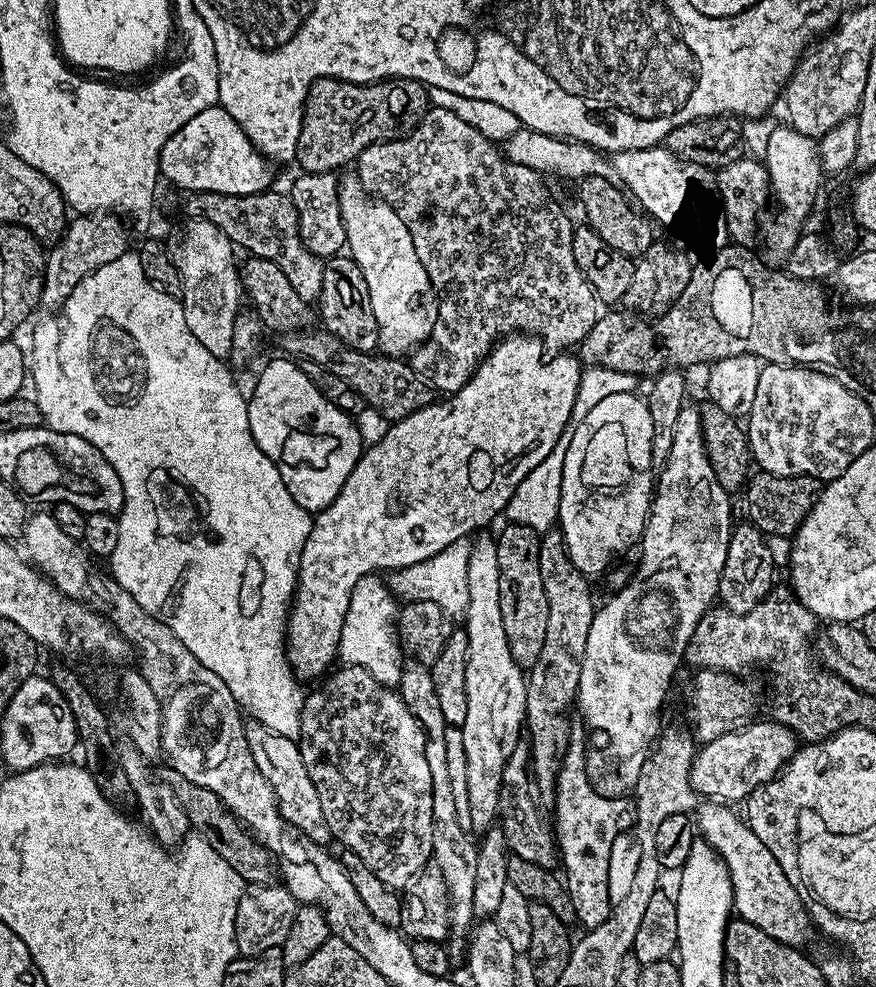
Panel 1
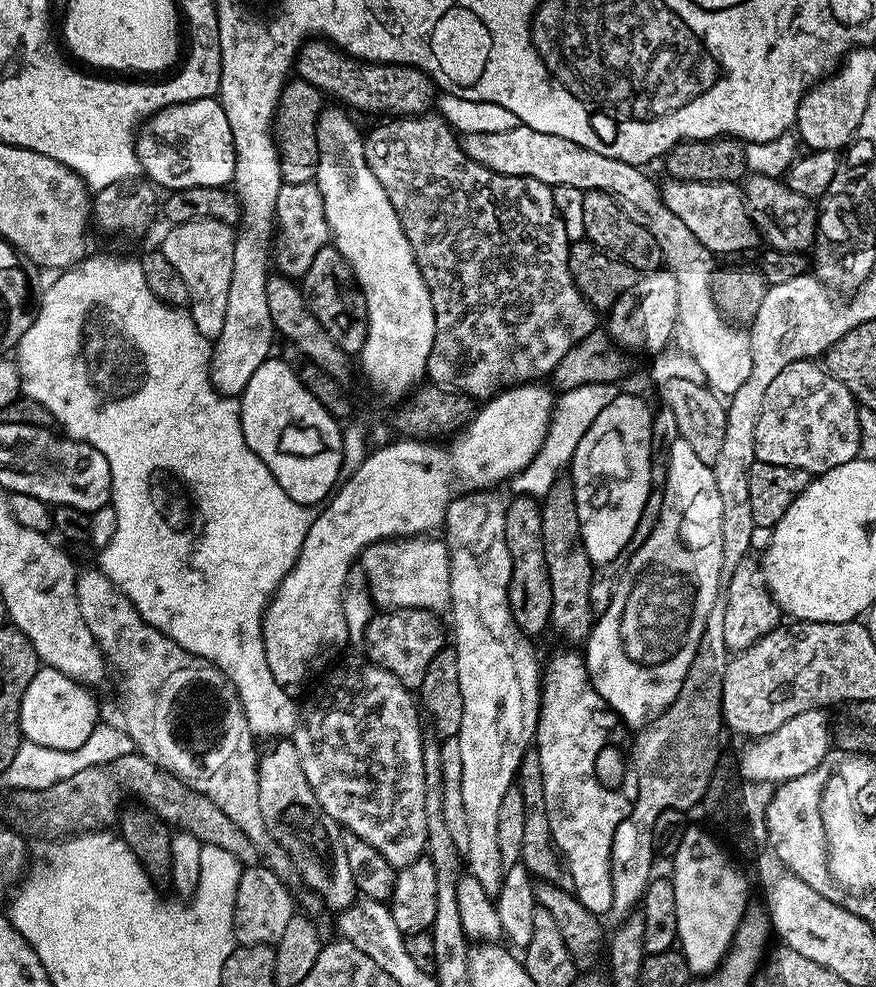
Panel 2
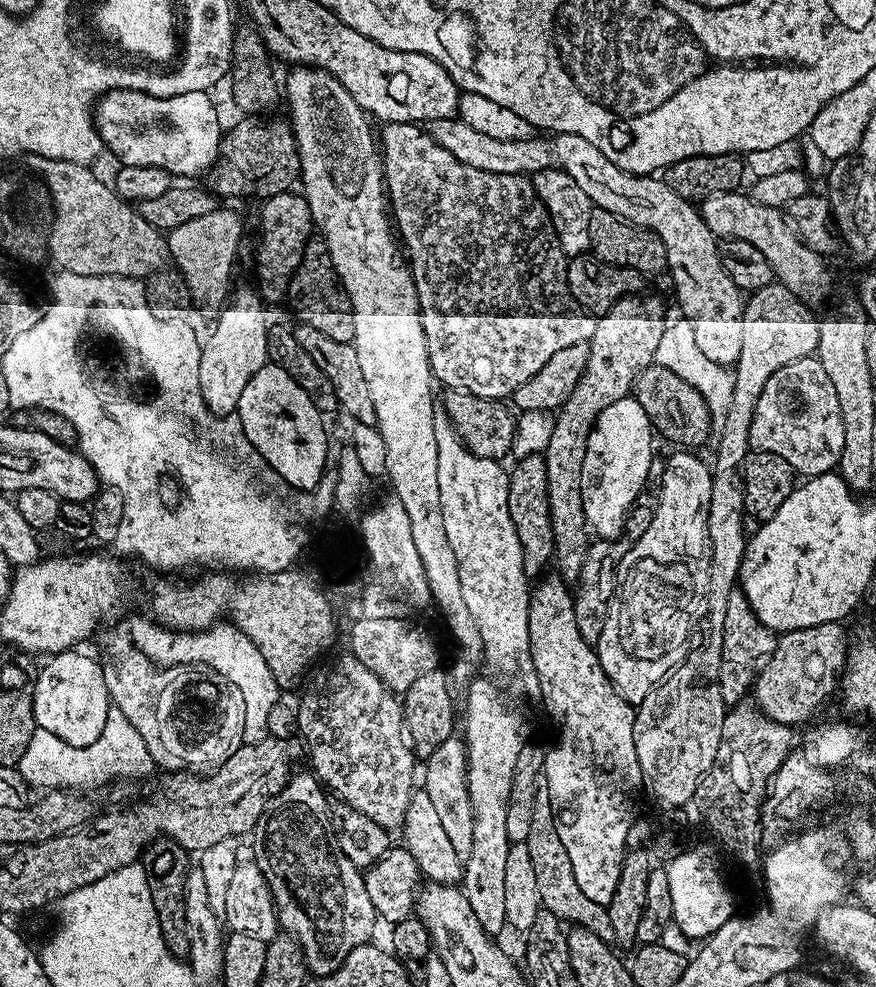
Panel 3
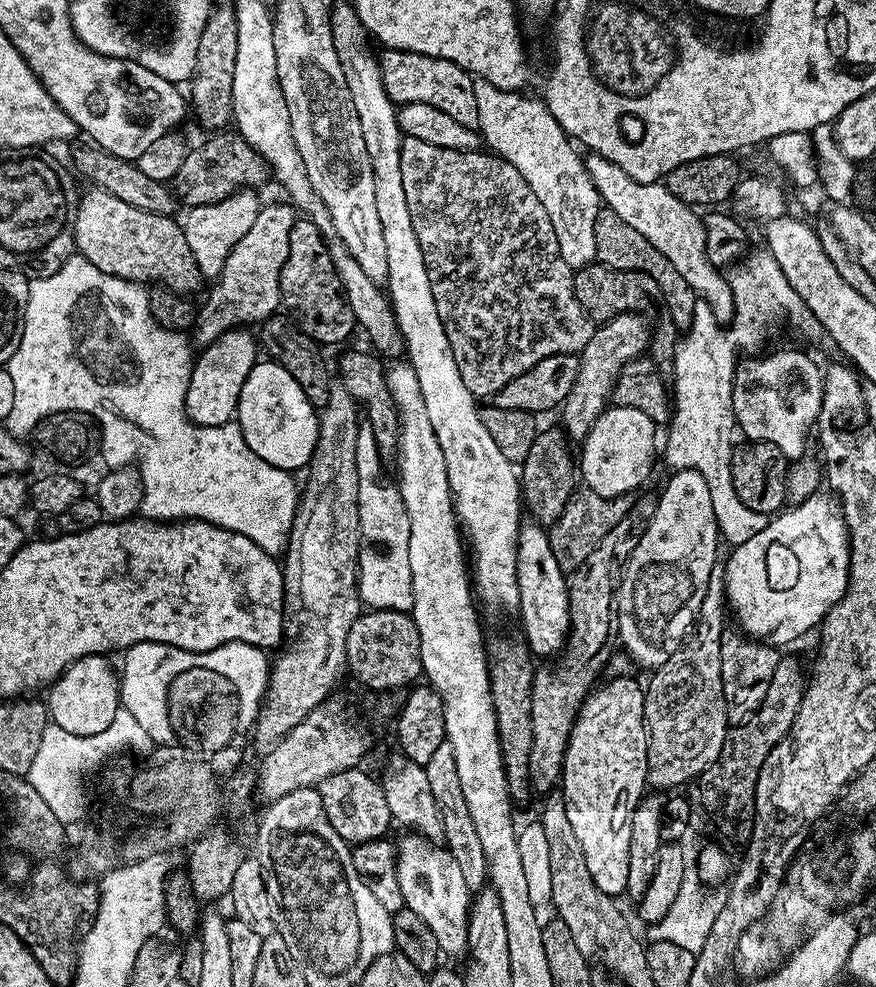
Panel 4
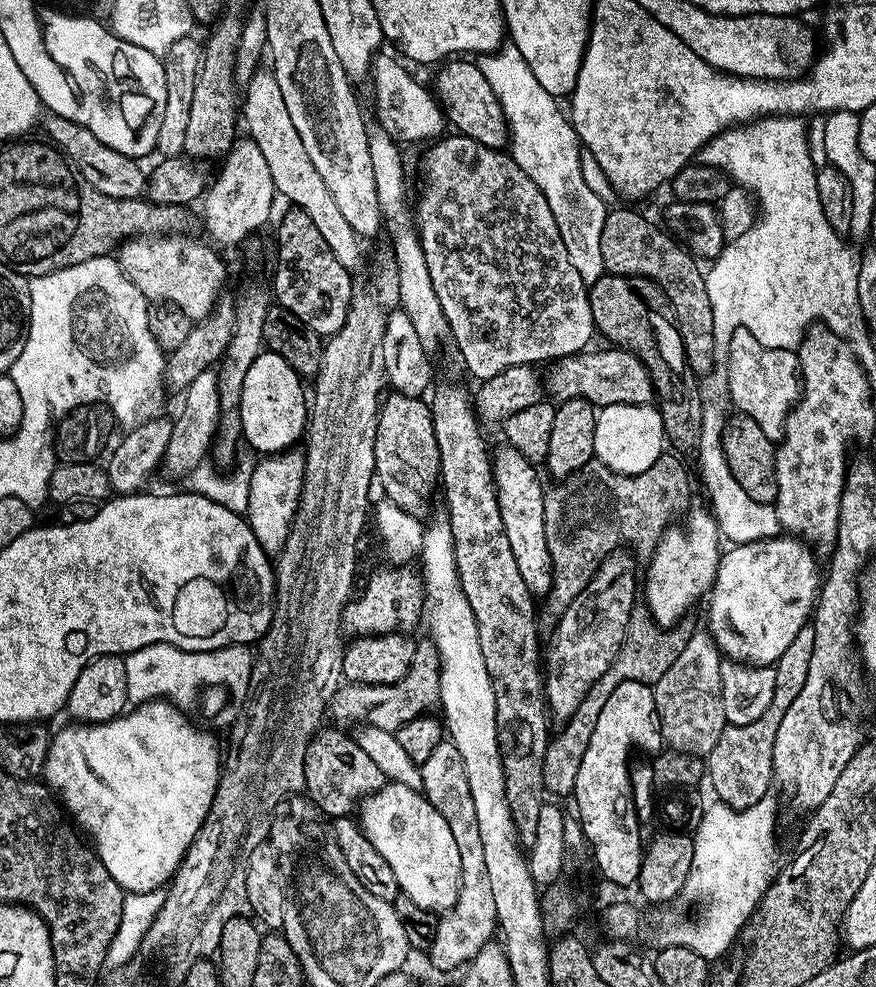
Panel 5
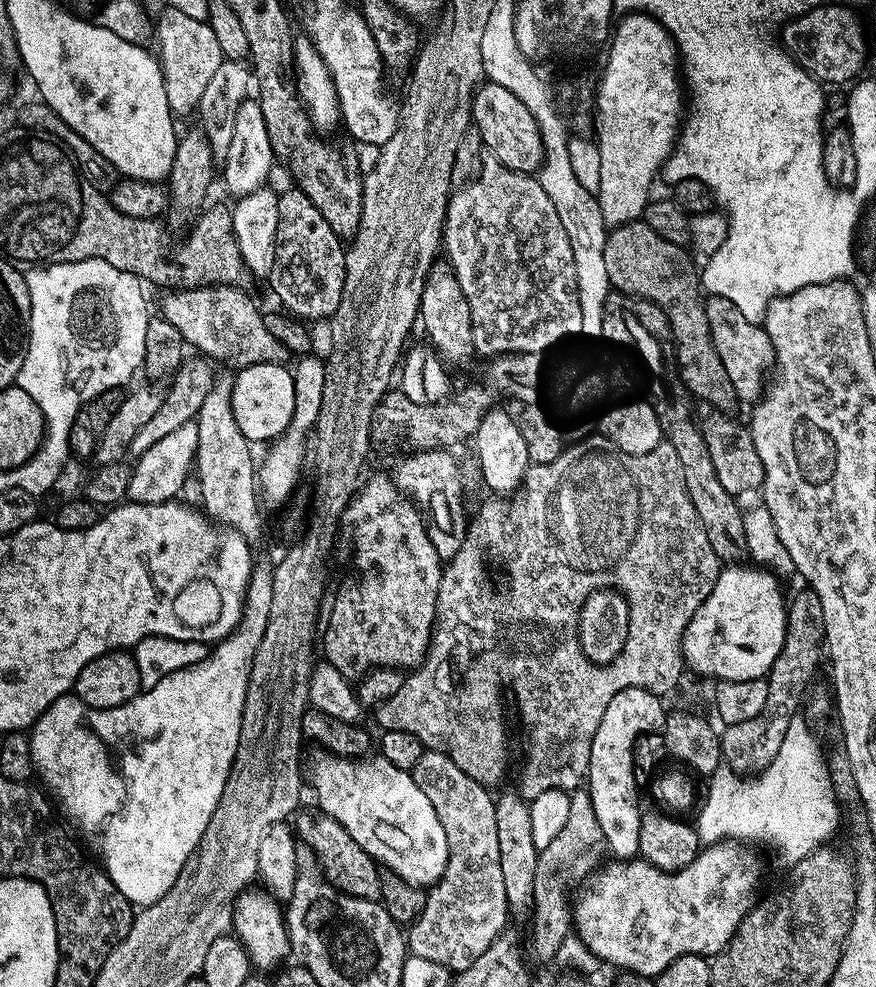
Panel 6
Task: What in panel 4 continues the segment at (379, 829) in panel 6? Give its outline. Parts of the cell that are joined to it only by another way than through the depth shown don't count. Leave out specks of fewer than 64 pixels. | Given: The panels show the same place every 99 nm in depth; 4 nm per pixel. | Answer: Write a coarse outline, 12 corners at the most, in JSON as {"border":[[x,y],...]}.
{"border":[[398,840],[404,907],[445,957],[468,951],[470,893],[447,847]]}

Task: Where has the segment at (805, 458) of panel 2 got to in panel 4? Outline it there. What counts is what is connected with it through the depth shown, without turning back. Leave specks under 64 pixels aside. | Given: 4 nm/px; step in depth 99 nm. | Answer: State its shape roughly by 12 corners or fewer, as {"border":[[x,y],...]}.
{"border":[[792,348],[741,359],[733,410],[752,442],[795,462],[808,448],[824,374]]}

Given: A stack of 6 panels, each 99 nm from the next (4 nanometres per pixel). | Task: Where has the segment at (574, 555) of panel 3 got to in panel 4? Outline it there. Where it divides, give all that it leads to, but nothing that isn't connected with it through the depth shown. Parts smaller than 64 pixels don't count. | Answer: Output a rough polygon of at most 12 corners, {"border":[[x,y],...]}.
{"border":[[634,312],[603,321],[562,405],[569,441],[609,407],[622,366],[649,351]]}

